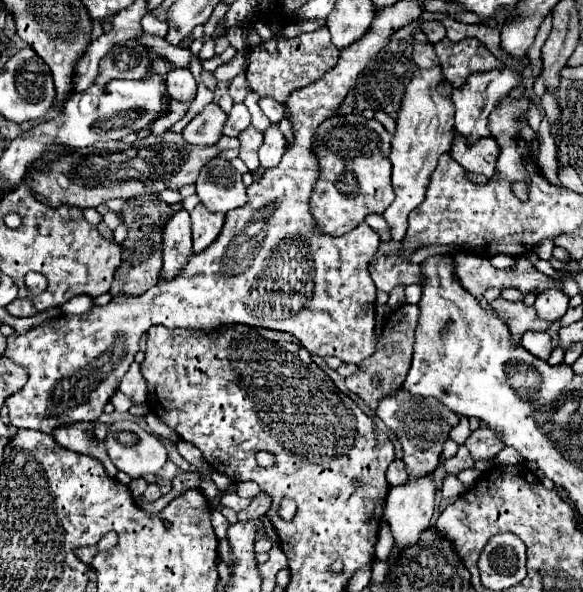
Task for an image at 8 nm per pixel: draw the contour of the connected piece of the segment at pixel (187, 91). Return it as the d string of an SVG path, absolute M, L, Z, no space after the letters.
M176 68L168 74L166 86L168 86L170 98L180 100L180 102L190 102L196 96L196 88L198 88L192 72L182 70L182 68Z

